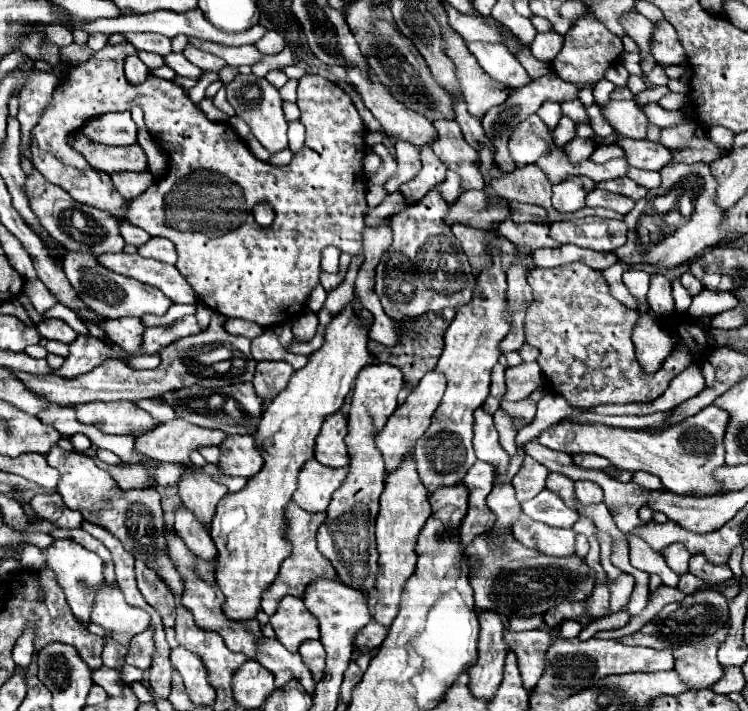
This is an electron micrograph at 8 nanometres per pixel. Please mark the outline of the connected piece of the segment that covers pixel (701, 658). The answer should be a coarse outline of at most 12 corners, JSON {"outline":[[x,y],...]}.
{"outline":[[728,626],[700,642],[674,648],[674,672],[688,688],[720,680],[716,660]]}

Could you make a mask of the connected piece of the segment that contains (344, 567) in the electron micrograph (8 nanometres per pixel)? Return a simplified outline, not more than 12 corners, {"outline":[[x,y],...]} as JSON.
{"outline":[[358,372],[350,470],[332,494],[318,550],[352,588],[374,588],[384,460],[374,436],[396,410],[402,372]]}

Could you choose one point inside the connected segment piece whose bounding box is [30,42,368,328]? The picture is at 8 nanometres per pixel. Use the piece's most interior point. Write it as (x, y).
(265, 275)

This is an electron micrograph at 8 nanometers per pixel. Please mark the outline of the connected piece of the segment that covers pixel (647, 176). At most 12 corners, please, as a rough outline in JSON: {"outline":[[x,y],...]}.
{"outline":[[628,168],[628,178],[644,188],[660,186],[660,172]]}

